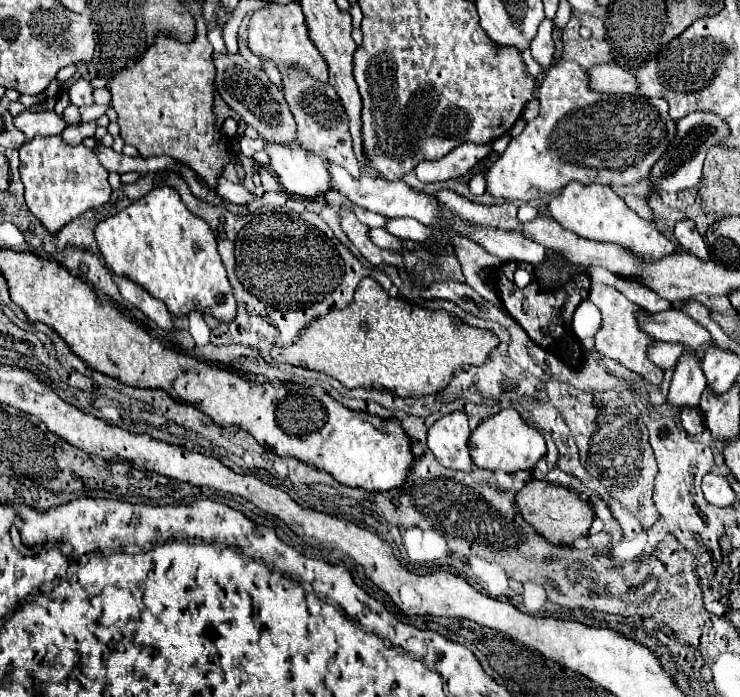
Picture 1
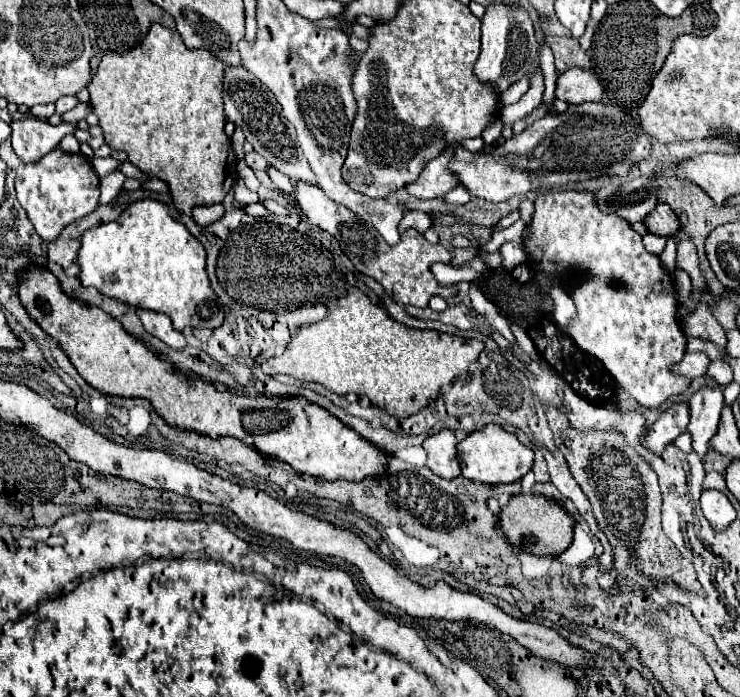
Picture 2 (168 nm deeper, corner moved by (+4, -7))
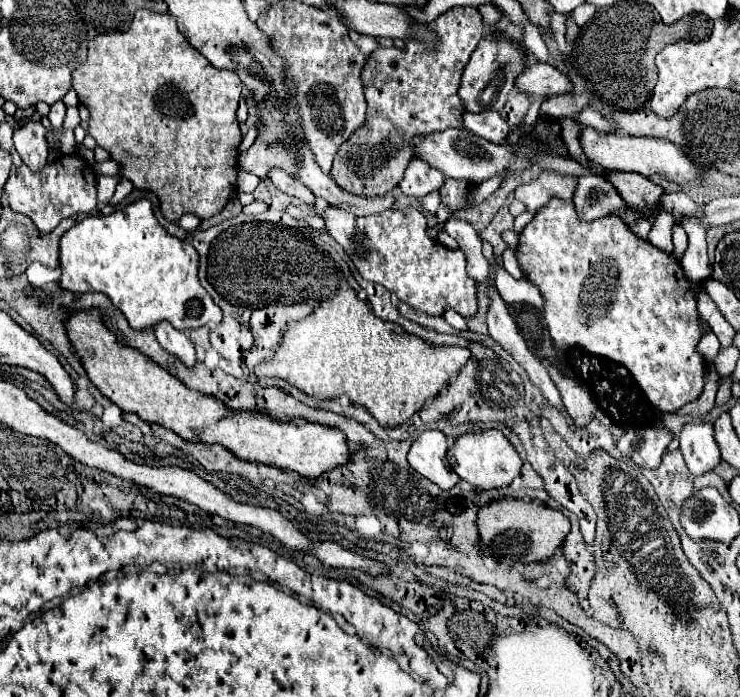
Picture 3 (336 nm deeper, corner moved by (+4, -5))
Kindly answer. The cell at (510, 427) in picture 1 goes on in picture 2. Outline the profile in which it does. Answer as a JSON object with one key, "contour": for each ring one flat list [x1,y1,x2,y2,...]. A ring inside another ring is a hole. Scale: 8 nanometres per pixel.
{"contour":[[496,423,486,425,482,431,470,433,462,443,458,443,458,457,462,461,462,475,486,485,514,483,522,479,534,463,534,451,522,445,514,433,504,431]]}

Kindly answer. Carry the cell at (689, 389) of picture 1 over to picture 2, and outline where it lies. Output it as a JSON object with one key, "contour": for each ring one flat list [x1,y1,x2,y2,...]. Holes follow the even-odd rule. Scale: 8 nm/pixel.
{"contour":[[684,401,674,403,658,417,654,425,648,427,648,433,644,435,644,445,648,445,654,453,660,453,668,443,672,443,680,433,686,431,688,421,690,421,688,403]]}

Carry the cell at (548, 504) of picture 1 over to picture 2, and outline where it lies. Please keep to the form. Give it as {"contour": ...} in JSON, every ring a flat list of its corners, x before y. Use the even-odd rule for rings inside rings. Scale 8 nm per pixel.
{"contour":[[512,495,510,501,500,511,500,529,512,543,516,553,532,555,560,555,566,551,574,539,574,519,566,513,562,505,544,495]]}

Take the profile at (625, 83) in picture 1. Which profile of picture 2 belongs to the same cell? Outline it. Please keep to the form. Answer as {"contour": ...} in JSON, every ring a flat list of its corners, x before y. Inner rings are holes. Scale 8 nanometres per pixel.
{"contour":[[572,67,564,71,556,81,556,97,566,103,586,103,586,101,602,101,604,85,600,79,580,67]]}

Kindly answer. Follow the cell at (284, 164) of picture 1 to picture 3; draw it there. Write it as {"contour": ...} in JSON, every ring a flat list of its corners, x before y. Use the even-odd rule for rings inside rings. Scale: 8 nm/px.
{"contour":[[330,207,322,217,328,233,344,247,366,281,384,285,402,303,428,315,442,317,448,307,462,317,478,313,478,283,466,275,464,251,448,249,430,239,426,235,426,217,418,209,388,209,380,215,356,217,344,209]]}

